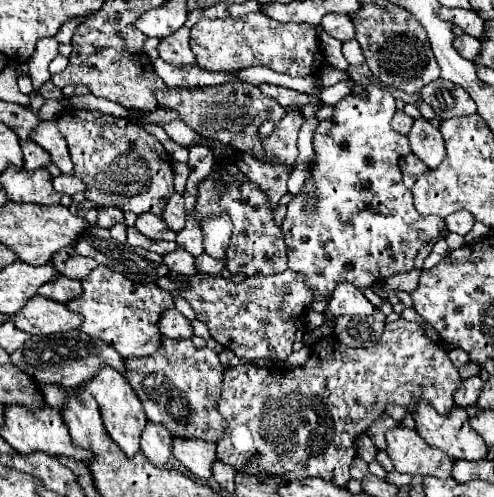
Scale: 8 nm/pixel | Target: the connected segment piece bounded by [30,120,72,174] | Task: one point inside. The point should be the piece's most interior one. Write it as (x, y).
(46, 134)

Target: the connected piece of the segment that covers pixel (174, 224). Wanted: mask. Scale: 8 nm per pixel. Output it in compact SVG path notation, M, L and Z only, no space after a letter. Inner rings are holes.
M174 192L162 212L162 220L166 222L168 228L174 232L180 232L186 222L186 208L184 208L184 196L180 192Z

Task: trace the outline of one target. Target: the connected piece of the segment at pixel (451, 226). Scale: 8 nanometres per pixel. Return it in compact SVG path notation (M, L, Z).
M456 212L456 214L448 216L444 222L450 232L456 232L460 236L466 236L474 224L474 220L472 220L472 216L468 216L468 212Z

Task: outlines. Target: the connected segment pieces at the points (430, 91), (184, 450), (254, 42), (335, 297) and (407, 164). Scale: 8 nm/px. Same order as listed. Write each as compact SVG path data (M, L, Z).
M442 78L424 86L420 96L426 104L432 106L432 110L440 118L470 116L476 112L476 104L470 98L470 94L464 88L456 84L448 84L448 80L442 80Z
M172 436L172 454L174 458L186 466L200 480L208 480L212 476L212 462L216 458L216 444L198 440L198 438L178 438Z
M262 12L240 18L200 20L192 28L190 48L196 64L210 72L234 72L246 66L268 66L274 72L288 76L312 76L320 70L324 60L316 38L316 28L310 24L282 24Z
M338 284L332 292L332 300L328 304L328 308L324 310L326 320L328 316L338 318L340 314L370 314L374 310L374 306L364 298L364 294L354 288L354 284Z
M414 154L404 156L404 158L400 160L400 168L402 168L402 172L406 172L406 174L410 174L410 176L420 176L422 172L426 172L424 162L418 160Z

